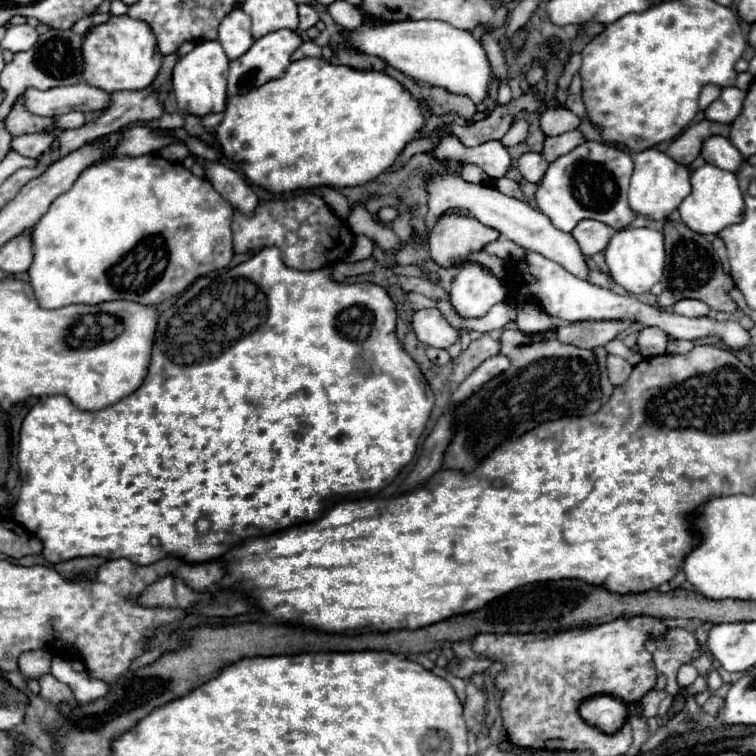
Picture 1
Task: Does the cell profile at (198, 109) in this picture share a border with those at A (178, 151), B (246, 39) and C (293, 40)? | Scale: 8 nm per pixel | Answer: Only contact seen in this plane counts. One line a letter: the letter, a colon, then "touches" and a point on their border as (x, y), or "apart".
A: apart
B: touches (223, 49)
C: touches (227, 80)

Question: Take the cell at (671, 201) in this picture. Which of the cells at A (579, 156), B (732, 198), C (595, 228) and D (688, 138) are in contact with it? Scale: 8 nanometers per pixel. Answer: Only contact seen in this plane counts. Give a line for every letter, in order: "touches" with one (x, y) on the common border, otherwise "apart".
A: touches (630, 176)
B: touches (690, 190)
C: apart
D: touches (675, 161)

